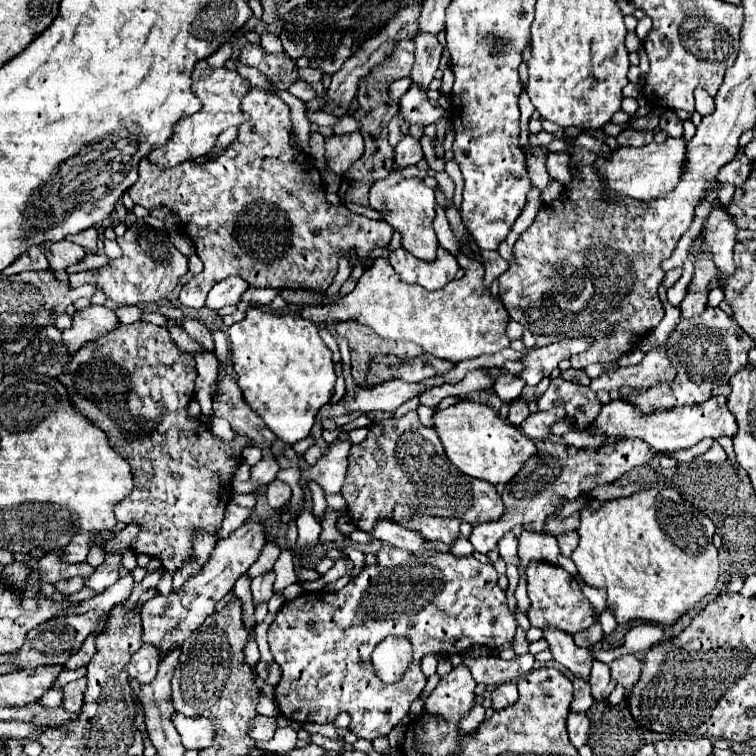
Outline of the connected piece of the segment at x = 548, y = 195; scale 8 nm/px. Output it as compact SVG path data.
M550 179L548 185L549 186L546 187L546 189L544 189L544 191L542 191L541 193L541 199L546 204L551 203L555 199L557 199L558 196L562 194L565 189L564 186L561 186L563 184L554 179Z

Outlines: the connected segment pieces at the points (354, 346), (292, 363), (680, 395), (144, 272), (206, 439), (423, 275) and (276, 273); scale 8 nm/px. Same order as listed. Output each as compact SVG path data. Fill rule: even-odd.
M340 323L336 327L336 331L338 331L338 335L346 337L350 343L352 377L358 385L366 385L364 375L368 369L368 355L372 355L372 353L394 353L394 355L412 357L412 355L422 353L420 347L416 347L414 343L392 343L392 341L378 339L378 335L374 331L368 331L368 327L360 325L360 323Z
M250 307L246 319L228 329L228 337L234 371L246 403L284 443L294 445L308 437L316 411L330 401L336 381L332 353L320 339L318 327L300 317L300 311L278 315Z
M706 307L704 315L680 321L670 333L666 347L672 363L676 363L678 369L678 377L672 381L672 385L650 387L646 393L632 395L628 399L632 399L632 403L640 401L640 407L644 407L644 411L648 411L648 407L678 407L704 403L712 397L712 391L722 381L726 383L730 379L732 371L738 371L740 367L748 365L750 345L752 339L738 327L734 319L730 319L720 307Z
M128 227L122 237L116 237L116 243L122 249L122 257L108 261L100 269L70 275L70 287L90 283L102 287L106 297L116 305L142 305L164 299L176 287L178 279L188 271L188 257L170 243L164 231L158 231L154 227Z
M136 321L132 325L120 325L120 329L100 337L98 341L92 341L92 343L86 343L80 351L76 351L68 363L68 367L64 369L64 375L58 377L68 393L70 393L70 399L72 399L72 405L84 415L84 417L90 417L94 419L94 423L106 431L108 435L108 441L112 441L112 447L128 461L128 465L132 467L132 475L134 475L134 491L122 499L116 507L114 507L114 515L118 521L124 521L124 523L130 523L130 521L138 521L140 523L140 533L136 535L136 539L132 541L132 551L136 555L140 553L146 553L146 555L152 555L152 557L158 557L162 561L162 565L174 575L184 563L188 563L192 557L194 557L194 535L198 531L204 531L204 533L216 533L220 527L222 527L222 519L224 519L224 511L226 511L226 505L230 503L230 497L232 497L232 471L236 469L236 465L240 463L240 451L244 445L252 445L250 439L246 437L236 437L232 441L232 445L222 445L206 425L202 425L200 421L196 419L190 419L188 417L188 403L192 401L192 393L194 393L194 379L196 379L196 363L194 363L194 357L190 353L184 353L178 349L178 345L172 341L170 333L166 331L166 327L158 327L158 325L152 325L152 323L146 323L146 321Z
M442 247L438 249L434 261L420 261L414 255L408 255L404 249L390 253L388 261L404 283L416 283L426 289L442 289L454 279L458 271L456 259Z
M252 87L242 99L242 111L250 115L246 123L238 127L238 137L224 149L216 159L204 163L186 161L180 167L160 169L146 157L138 165L138 181L130 187L130 197L136 205L146 209L156 209L158 205L168 207L182 223L186 235L196 245L198 257L204 263L202 273L194 275L180 291L180 303L186 307L204 307L206 295L214 283L238 275L252 287L274 287L274 289L320 289L324 291L332 277L336 275L338 261L346 259L352 267L352 251L356 261L364 267L372 249L384 247L392 239L392 227L384 221L374 221L348 211L344 205L330 205L322 187L322 177L318 169L308 161L308 157L290 147L290 107L264 89Z

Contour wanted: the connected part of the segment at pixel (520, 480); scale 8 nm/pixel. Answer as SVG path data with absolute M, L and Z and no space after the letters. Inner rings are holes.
M638 439L624 441L624 443L605 443L597 449L574 449L562 443L540 441L536 443L536 449L538 453L532 455L520 467L520 471L510 479L510 483L504 487L502 517L490 523L482 523L470 533L468 539L478 553L490 553L492 549L496 549L500 537L512 531L514 525L520 525L520 527L530 525L536 533L540 533L544 527L544 519L552 511L556 511L562 499L572 501L584 491L610 483L618 479L622 473L646 463L650 457L656 455L656 451L652 451L644 441L638 441Z

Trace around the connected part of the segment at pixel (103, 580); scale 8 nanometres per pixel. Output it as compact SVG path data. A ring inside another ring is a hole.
M108 551L104 563L100 567L96 567L92 577L86 579L86 585L96 589L96 593L102 593L104 589L108 589L110 585L114 585L118 581L120 565L122 565L122 551Z

